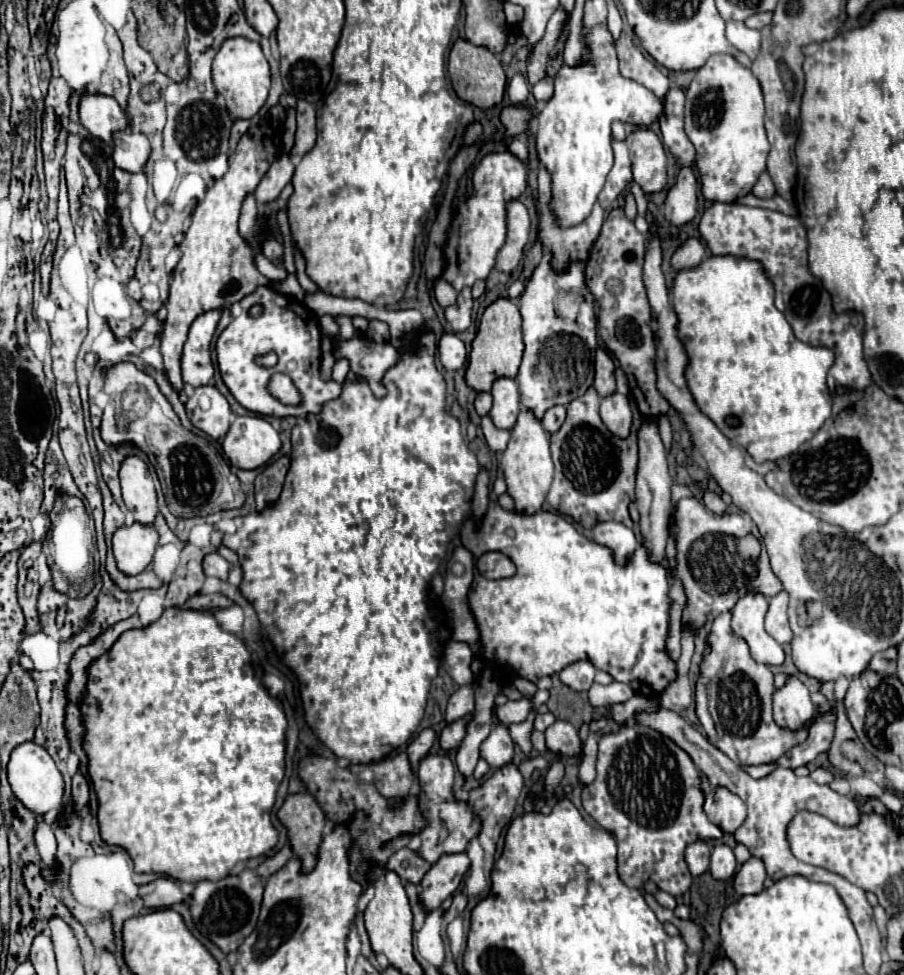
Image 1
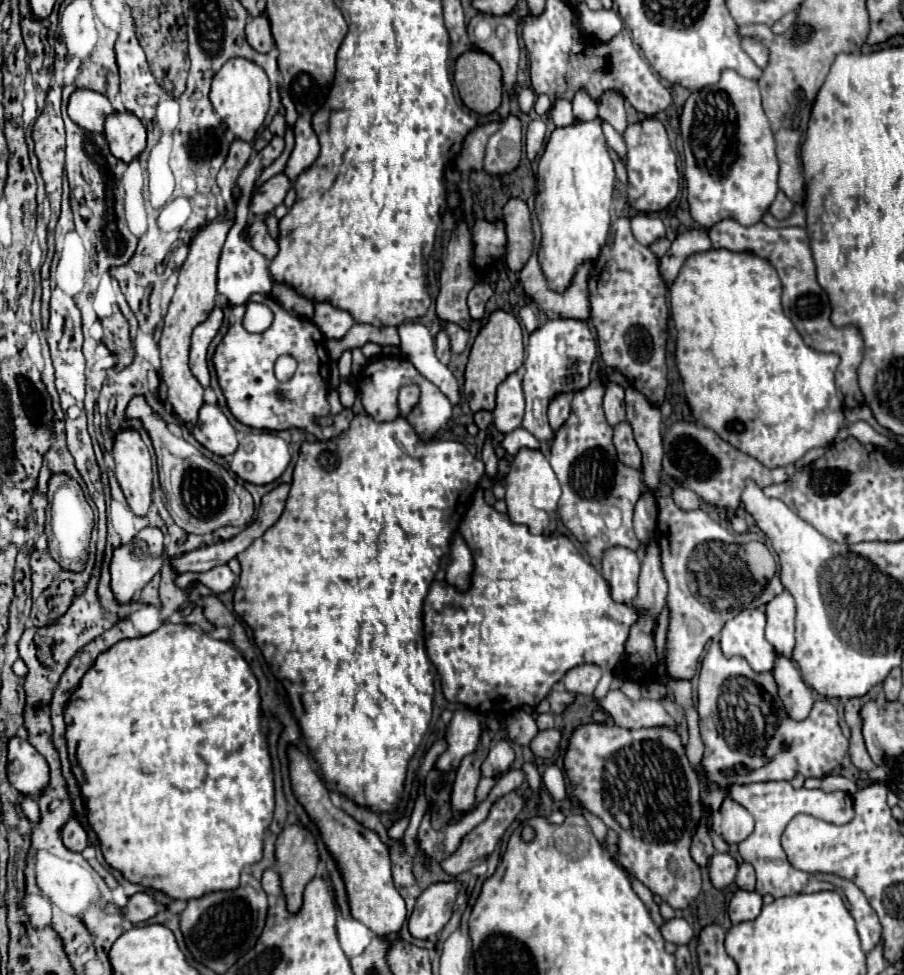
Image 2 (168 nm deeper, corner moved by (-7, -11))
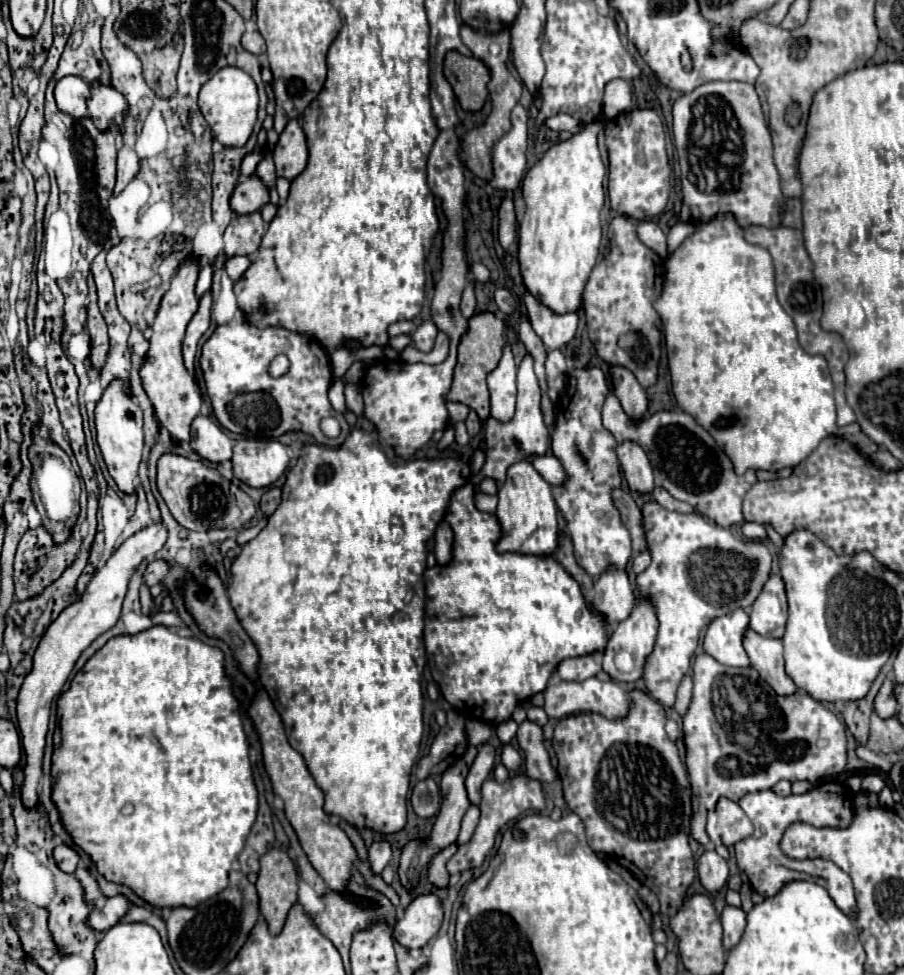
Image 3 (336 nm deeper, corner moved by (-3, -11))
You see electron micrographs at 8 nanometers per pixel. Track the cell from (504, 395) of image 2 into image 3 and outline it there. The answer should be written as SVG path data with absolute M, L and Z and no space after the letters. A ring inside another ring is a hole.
M505 342L501 362L487 376L487 386L491 394L491 416L501 422L511 420L515 414L515 394L517 394L515 372L517 372L517 366L513 362L511 344Z

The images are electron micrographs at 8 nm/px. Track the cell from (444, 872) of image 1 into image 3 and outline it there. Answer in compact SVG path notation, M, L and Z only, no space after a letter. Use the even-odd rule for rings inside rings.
M435 894L417 896L403 918L395 922L393 938L407 950L423 948L441 928L443 908Z

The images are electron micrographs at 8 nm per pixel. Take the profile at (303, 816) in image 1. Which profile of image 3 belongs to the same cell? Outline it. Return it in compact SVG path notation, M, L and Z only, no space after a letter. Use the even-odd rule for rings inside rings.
M273 848L261 858L255 886L259 894L259 912L271 936L281 932L289 908L297 902L297 882L299 872L283 848Z

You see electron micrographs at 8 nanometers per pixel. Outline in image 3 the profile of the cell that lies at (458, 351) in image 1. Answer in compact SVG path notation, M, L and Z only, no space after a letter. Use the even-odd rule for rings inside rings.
M427 320L415 330L415 334L411 334L411 340L413 340L415 348L419 348L421 352L429 352L433 348L433 340L435 340L437 332L439 332L437 326L431 320Z

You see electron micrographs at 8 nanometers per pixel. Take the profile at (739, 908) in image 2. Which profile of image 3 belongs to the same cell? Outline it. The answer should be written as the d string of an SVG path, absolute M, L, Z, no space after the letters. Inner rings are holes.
M725 906L723 914L721 914L721 924L723 924L723 948L727 954L743 936L745 912L741 908Z

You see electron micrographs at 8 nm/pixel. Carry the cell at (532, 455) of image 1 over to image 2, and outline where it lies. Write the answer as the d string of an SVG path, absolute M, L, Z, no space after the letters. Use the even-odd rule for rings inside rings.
M521 448L513 458L509 474L505 476L505 488L507 488L507 496L505 496L507 512L515 524L529 526L533 534L553 534L555 532L561 484L543 450Z

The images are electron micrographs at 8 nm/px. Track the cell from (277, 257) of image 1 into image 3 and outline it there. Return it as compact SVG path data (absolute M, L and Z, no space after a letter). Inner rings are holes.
M259 212L237 216L225 228L225 256L255 256L261 238L265 234L265 224Z

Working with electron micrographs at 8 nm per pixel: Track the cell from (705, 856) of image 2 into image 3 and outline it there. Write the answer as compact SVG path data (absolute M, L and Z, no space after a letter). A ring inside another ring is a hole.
M705 652L697 654L693 664L693 700L683 716L683 742L686 748L685 764L693 792L691 836L701 844L709 842L709 836L705 834L707 808L714 808L721 796L739 800L745 794L769 790L779 780L807 780L817 784L823 778L841 774L847 762L845 726L821 702L801 692L779 696L773 692L773 688L769 688L769 684L765 684L765 680L761 680L755 668L729 668Z

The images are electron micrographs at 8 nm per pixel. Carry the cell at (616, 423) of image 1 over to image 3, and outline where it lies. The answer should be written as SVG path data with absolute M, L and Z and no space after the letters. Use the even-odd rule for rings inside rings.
M625 442L617 446L617 458L623 470L623 478L627 480L629 490L639 492L639 494L651 494L655 484L653 484L653 470L649 464L647 454L639 444Z

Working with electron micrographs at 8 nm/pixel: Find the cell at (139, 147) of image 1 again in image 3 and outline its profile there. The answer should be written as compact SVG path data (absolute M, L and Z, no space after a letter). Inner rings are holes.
M103 84L91 86L91 98L87 100L87 110L97 128L107 128L111 120L119 122L121 116L125 114L125 108L127 108L125 98L113 86Z

